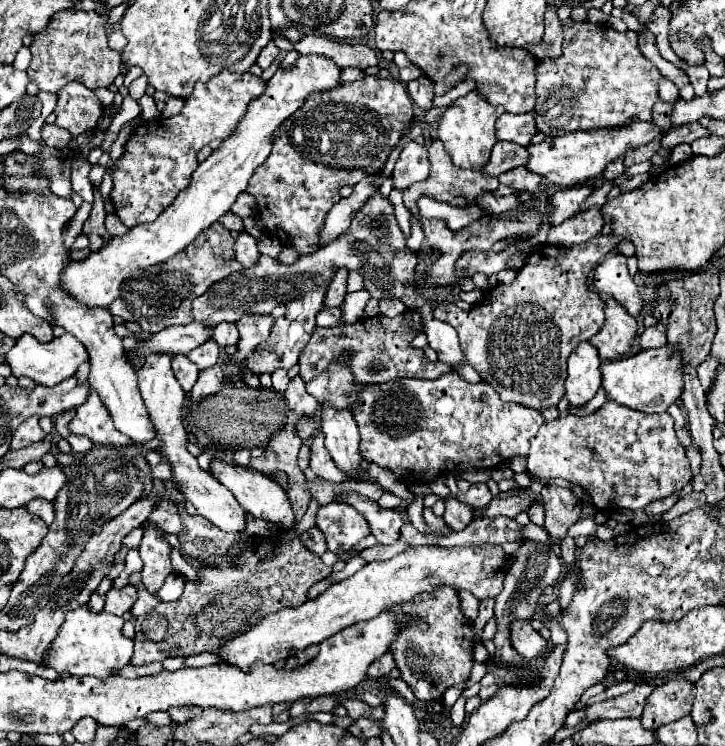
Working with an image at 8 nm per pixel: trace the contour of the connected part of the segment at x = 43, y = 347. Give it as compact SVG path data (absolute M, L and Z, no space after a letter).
M24 334L16 340L14 348L6 354L6 364L10 364L14 376L28 376L38 384L54 386L70 376L76 374L78 366L88 362L88 352L84 344L80 344L72 334L64 334L60 338L54 338L50 342L40 342L32 334Z

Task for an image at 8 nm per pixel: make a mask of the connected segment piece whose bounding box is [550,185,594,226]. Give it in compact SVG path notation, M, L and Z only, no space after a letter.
M580 186L580 188L568 188L568 190L560 190L554 196L550 196L552 204L554 204L554 212L550 216L550 224L562 224L564 220L572 218L580 205L590 196L594 188L588 186Z

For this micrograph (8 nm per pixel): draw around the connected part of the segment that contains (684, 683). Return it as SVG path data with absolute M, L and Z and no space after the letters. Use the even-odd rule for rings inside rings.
M670 680L662 686L656 686L646 700L640 722L644 728L660 728L682 716L690 714L692 702L696 696L696 688L688 680Z

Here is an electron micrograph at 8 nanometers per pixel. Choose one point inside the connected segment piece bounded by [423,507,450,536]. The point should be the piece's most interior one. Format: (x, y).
(437, 524)

